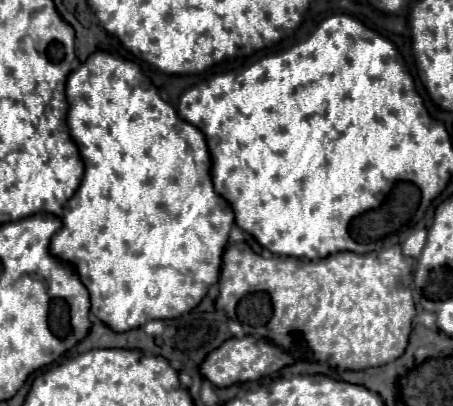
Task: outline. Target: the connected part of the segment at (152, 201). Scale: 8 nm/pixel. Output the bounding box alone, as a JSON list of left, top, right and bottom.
[50,52,234,332]

